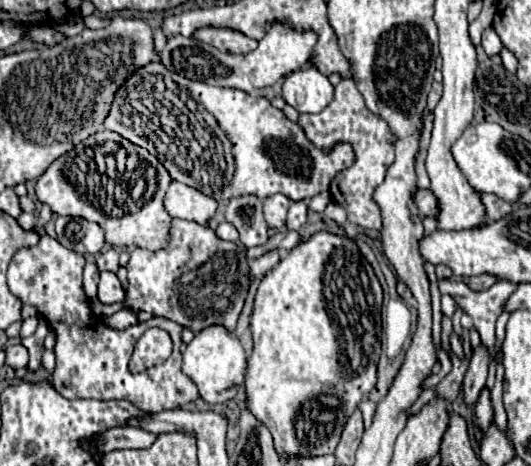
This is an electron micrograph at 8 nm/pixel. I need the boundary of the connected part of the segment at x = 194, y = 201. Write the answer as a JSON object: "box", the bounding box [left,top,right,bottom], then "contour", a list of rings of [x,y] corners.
{"box":[166,182,218,224],"contour":[[[172,182],[166,194],[166,210],[174,218],[208,224],[218,210],[218,202],[202,194],[200,190],[194,190],[180,182]]]}

